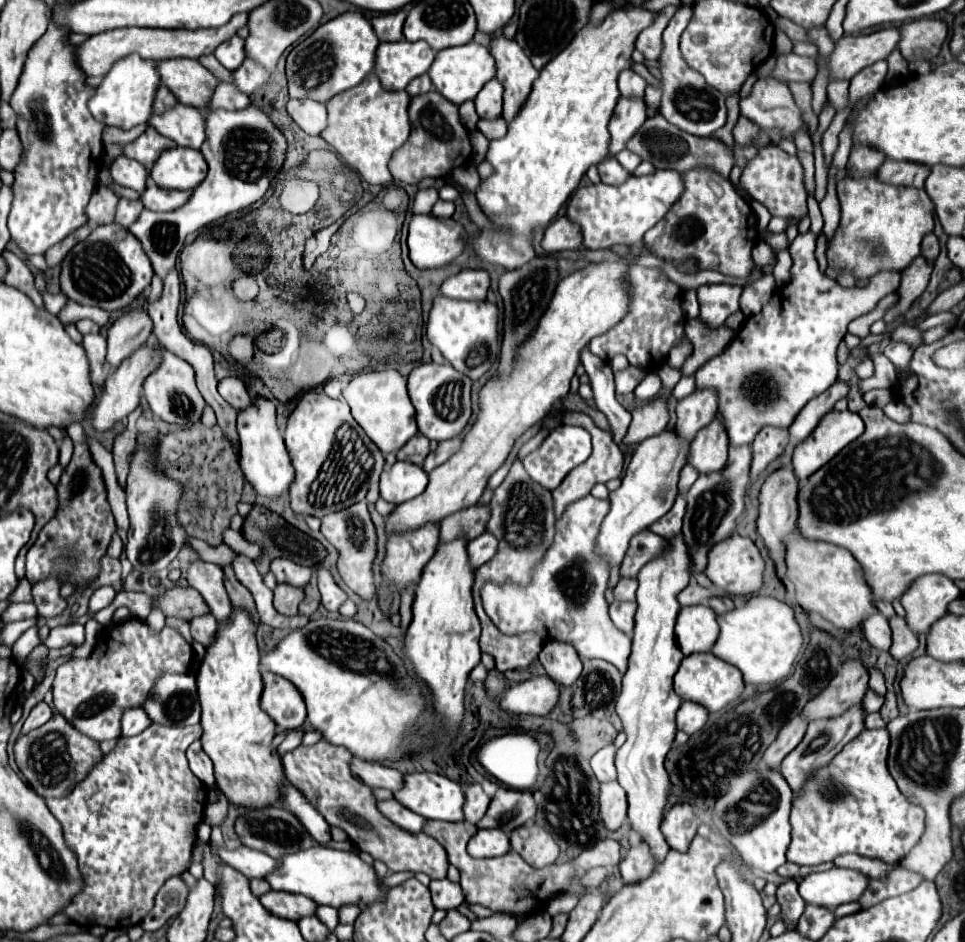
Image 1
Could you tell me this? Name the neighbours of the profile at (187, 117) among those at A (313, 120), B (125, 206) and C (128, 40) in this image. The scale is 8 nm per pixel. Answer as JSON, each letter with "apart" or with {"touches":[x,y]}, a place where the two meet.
{"A":"apart","B":"apart","C":"apart"}

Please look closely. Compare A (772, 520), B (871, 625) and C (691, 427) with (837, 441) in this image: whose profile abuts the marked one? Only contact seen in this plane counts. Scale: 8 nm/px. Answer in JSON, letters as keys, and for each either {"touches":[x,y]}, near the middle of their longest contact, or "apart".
{"A":{"touches":[795,474]},"B":"apart","C":"apart"}

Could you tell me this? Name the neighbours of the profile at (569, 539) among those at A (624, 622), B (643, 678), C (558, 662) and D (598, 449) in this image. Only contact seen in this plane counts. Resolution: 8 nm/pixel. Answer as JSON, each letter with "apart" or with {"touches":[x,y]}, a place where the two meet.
{"A":{"touches":[615,625]},"B":{"touches":[629,655]},"C":{"touches":[569,644]},"D":{"touches":[572,502]}}

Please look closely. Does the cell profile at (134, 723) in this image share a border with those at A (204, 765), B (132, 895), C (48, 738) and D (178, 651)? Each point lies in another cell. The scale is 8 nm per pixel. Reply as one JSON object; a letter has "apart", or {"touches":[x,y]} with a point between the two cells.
{"A":"apart","B":{"touches":[136,734]},"C":"apart","D":{"touches":[121,715]}}

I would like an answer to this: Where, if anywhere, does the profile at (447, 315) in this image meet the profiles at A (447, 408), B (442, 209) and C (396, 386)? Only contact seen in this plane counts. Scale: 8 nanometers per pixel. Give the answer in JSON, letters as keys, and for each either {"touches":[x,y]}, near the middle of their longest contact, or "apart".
{"A":{"touches":[462,372]},"B":"apart","C":"apart"}

